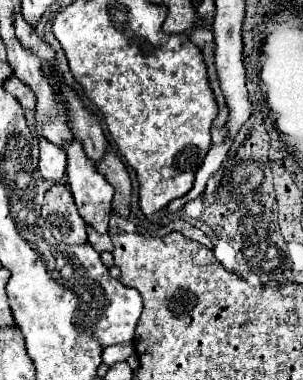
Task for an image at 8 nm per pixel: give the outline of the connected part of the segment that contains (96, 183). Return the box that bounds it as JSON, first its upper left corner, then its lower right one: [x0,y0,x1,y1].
[63,139,113,233]

